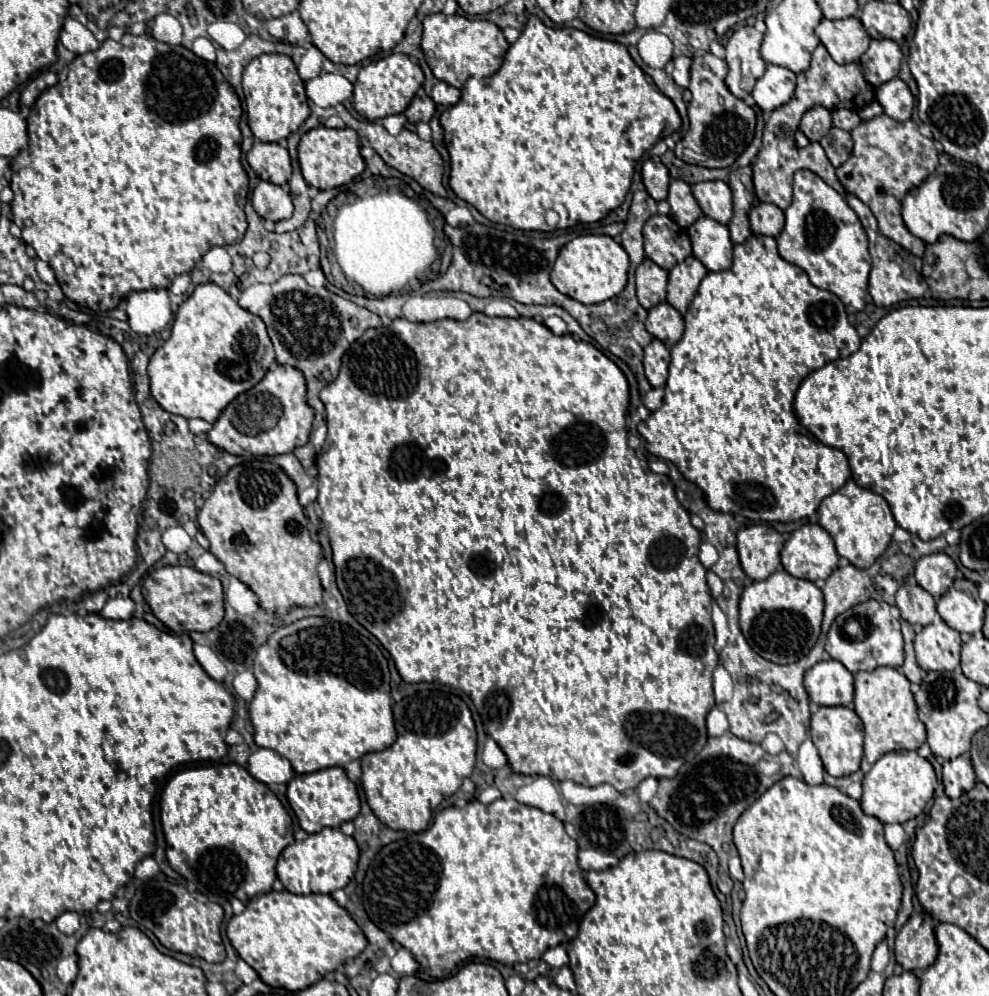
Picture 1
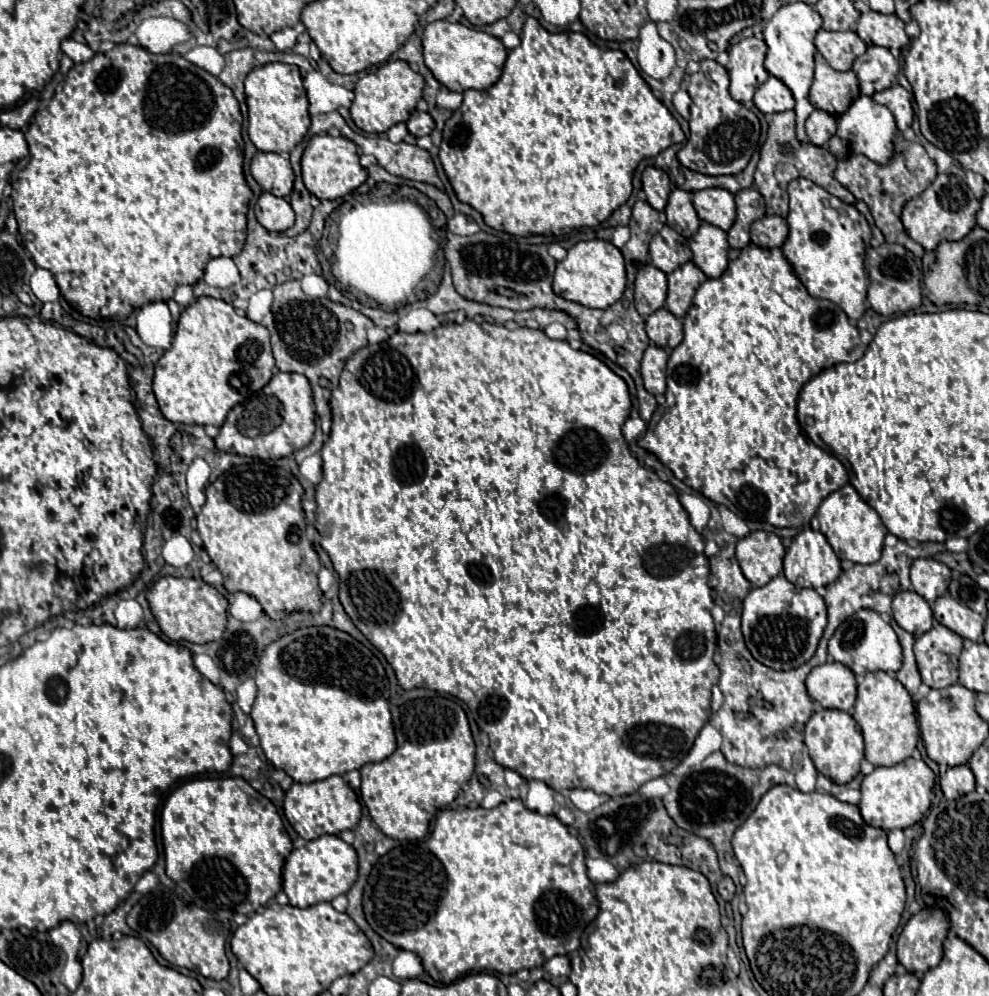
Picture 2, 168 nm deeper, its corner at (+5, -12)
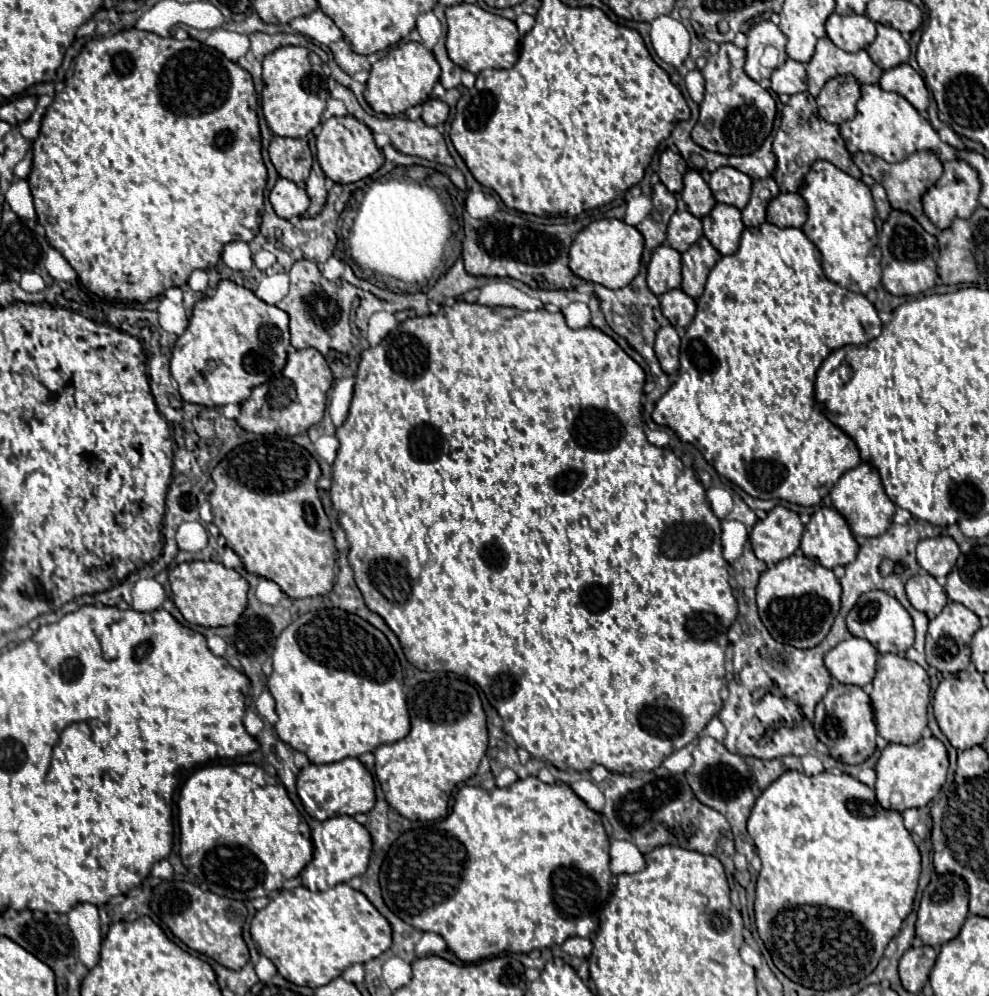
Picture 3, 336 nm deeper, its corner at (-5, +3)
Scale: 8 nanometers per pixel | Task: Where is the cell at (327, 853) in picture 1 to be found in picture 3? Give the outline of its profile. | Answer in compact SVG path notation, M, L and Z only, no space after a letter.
M338 815L322 821L312 831L314 841L314 857L302 871L302 881L310 891L324 891L338 883L346 883L356 875L362 875L368 867L368 859L372 853L372 839L364 825L354 821L350 815Z

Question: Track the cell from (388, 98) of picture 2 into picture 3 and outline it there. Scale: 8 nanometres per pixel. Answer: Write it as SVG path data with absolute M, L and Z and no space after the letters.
M408 41L408 43L398 45L384 59L372 65L364 97L376 113L398 115L414 105L424 103L430 97L432 87L438 81L438 77L440 77L440 65L434 59L434 55L422 43Z

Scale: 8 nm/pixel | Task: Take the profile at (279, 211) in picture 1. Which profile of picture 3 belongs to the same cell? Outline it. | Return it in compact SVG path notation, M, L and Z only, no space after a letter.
M280 177L270 193L270 203L278 217L290 219L296 215L304 215L304 211L310 207L310 197L294 181Z

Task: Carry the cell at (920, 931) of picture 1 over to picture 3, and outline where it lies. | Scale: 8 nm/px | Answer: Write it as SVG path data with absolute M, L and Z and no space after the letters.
M934 873L932 881L922 893L918 921L916 921L916 935L922 939L924 945L944 945L958 935L966 917L968 917L968 883L956 873Z

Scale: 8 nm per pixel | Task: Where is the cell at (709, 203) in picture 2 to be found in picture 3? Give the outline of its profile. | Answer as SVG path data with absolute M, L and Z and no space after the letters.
M720 167L710 175L708 183L716 201L734 205L738 209L744 209L744 205L748 203L752 191L752 179L746 173L734 167Z

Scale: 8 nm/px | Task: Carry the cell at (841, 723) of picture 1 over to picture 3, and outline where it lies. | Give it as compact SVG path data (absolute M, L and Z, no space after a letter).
M832 683L826 695L816 705L814 713L816 737L828 747L830 755L842 763L858 765L866 761L876 749L876 723L870 705L870 697L858 685Z

